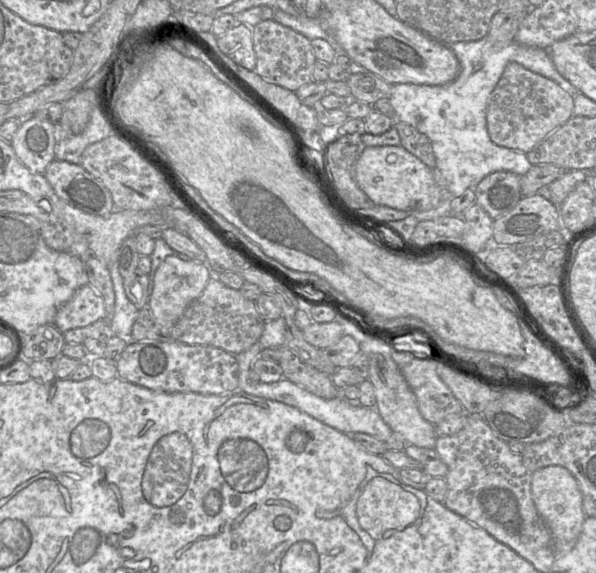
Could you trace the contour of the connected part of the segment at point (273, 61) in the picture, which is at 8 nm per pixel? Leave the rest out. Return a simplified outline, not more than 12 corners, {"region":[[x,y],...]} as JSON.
{"region":[[272,19],[254,26],[254,71],[293,92],[313,81],[307,37]]}

